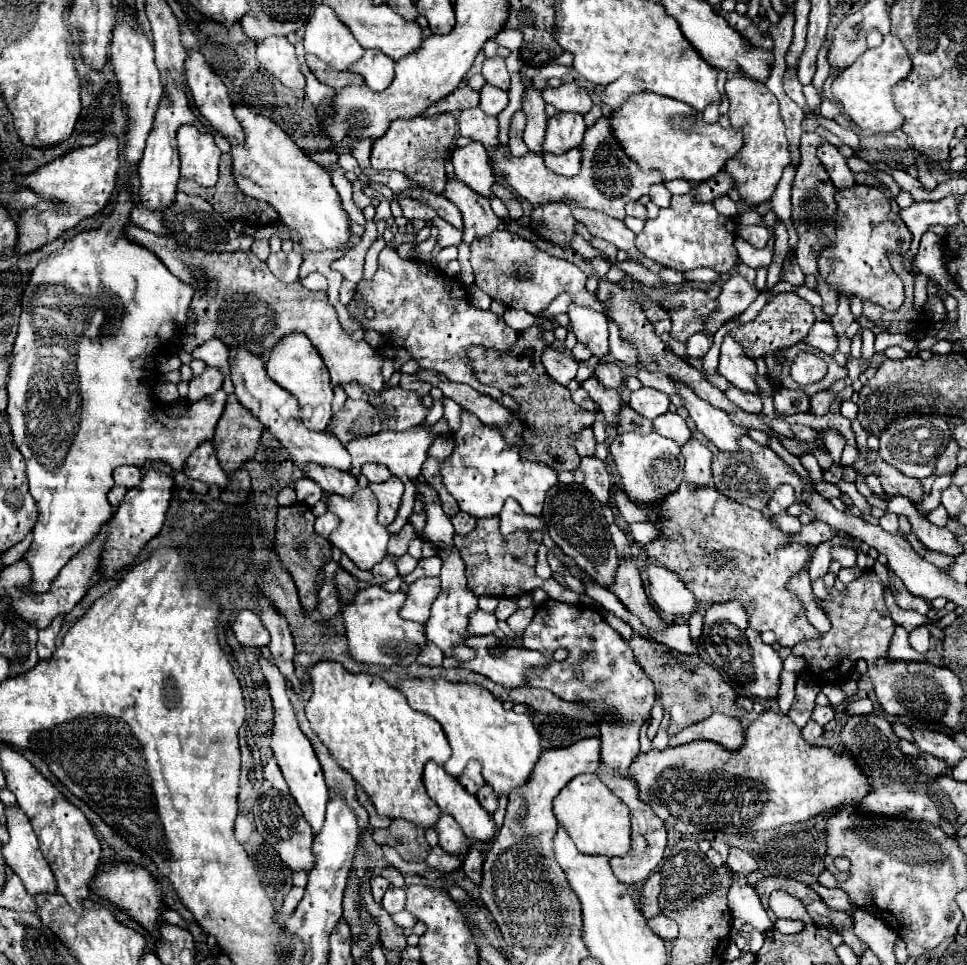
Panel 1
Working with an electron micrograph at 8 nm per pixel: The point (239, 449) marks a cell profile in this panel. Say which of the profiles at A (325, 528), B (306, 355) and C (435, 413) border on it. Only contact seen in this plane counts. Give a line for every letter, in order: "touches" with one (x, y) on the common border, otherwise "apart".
A: apart
B: apart
C: apart

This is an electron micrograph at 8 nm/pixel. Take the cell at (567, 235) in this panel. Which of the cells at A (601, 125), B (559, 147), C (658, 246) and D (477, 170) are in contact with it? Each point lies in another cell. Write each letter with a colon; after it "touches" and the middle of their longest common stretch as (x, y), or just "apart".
A: touches (552, 201)
B: apart
C: apart
D: apart

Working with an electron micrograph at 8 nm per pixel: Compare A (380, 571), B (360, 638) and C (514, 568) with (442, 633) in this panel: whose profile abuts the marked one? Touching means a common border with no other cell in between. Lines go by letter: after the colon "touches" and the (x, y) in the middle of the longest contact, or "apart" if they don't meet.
A: apart
B: touches (425, 633)
C: touches (464, 571)

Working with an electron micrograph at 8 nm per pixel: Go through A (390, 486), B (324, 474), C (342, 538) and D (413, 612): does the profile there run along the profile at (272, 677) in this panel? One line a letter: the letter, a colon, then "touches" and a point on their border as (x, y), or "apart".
A: apart
B: apart
C: apart
D: apart

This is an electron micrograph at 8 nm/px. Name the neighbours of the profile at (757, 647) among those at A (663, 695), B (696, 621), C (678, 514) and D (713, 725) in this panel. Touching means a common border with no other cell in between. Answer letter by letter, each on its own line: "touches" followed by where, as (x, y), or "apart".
A: touches (720, 673)
B: touches (701, 632)
C: touches (744, 611)
D: apart

